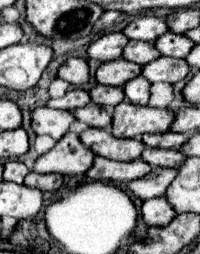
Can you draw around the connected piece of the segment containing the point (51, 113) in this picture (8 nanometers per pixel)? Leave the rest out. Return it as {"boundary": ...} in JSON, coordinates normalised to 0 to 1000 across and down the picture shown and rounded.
{"boundary":[[[240,417],[180,425],[160,441],[160,504],[180,528],[240,528],[270,551],[300,551],[380,465],[340,433],[260,433]]]}

